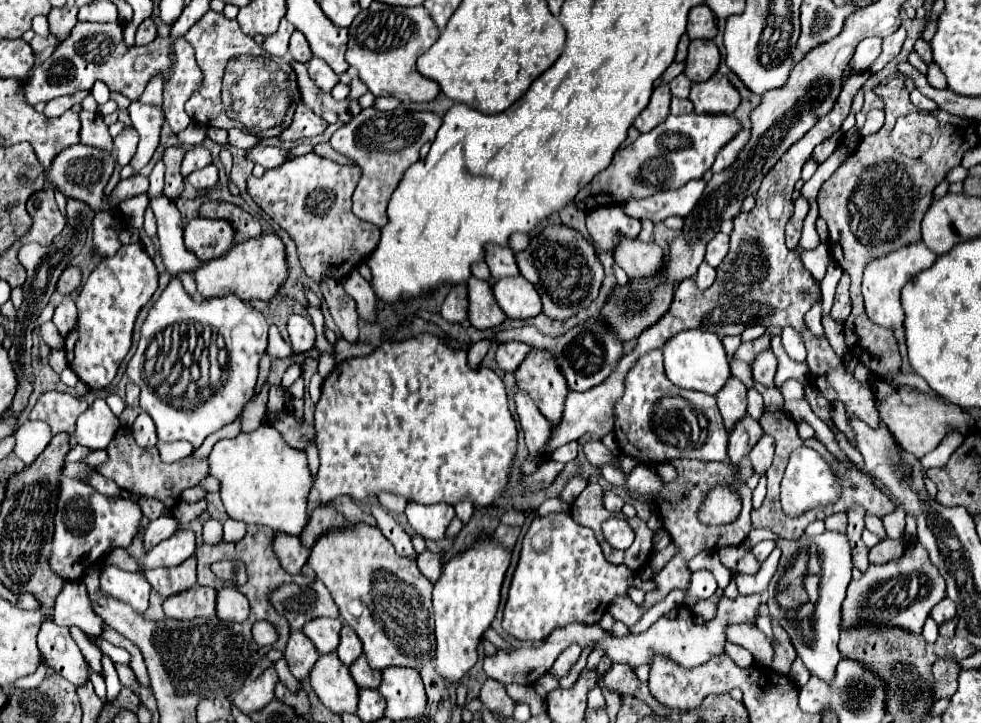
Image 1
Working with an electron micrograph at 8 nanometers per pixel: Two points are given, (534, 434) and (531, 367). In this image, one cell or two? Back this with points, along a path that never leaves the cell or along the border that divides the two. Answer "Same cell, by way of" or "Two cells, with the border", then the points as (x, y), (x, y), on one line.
Two cells, with the border (516, 386), (519, 386), (529, 394), (529, 397), (535, 402), (537, 409), (541, 411), (552, 426)

